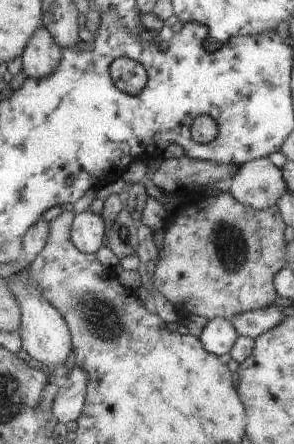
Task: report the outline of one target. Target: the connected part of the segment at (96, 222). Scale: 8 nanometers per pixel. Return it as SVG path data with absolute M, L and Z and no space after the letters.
M86 210L73 220L70 227L71 240L79 251L95 254L97 249L103 245L105 226L101 215Z

